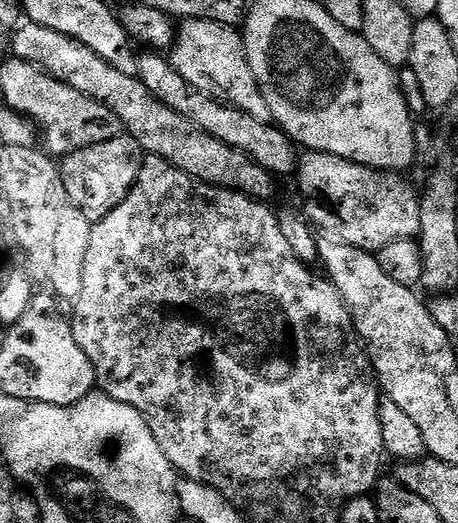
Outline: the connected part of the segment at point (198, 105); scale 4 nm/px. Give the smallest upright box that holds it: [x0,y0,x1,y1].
[139,52,299,176]

